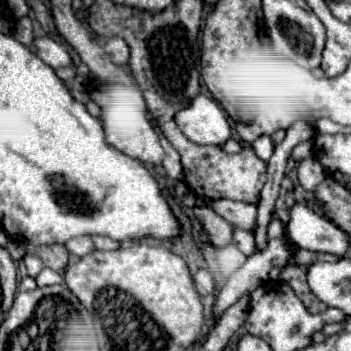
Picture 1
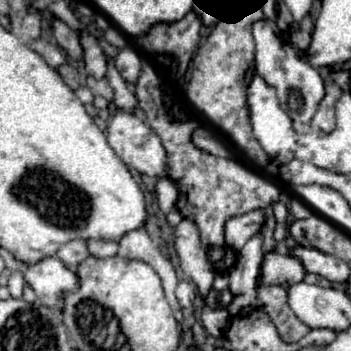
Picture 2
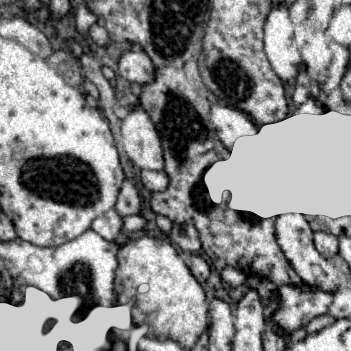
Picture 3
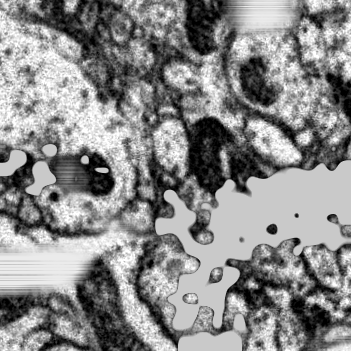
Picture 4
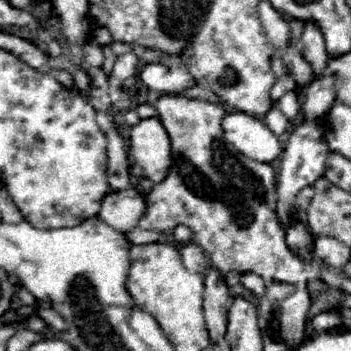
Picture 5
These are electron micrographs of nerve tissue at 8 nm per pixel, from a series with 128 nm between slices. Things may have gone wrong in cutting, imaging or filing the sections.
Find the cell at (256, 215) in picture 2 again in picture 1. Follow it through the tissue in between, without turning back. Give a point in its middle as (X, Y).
(243, 216)

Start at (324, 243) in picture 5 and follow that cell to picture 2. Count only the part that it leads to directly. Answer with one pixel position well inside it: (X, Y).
(276, 269)

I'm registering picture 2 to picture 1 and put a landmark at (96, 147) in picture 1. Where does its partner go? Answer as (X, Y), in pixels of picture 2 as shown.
(92, 156)

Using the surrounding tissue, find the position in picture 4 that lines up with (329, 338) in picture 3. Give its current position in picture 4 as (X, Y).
(343, 350)

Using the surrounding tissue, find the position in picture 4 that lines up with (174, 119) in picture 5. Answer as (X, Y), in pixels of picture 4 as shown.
(201, 123)

